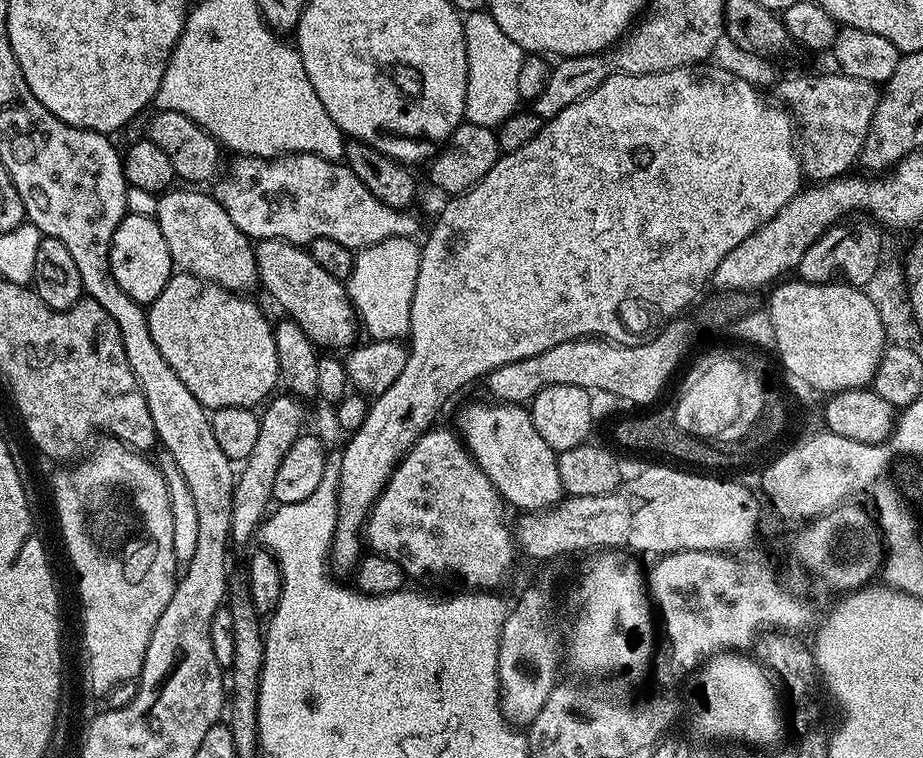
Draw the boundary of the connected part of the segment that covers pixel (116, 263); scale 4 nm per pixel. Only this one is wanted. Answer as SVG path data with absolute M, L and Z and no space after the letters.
M125 215L116 227L116 233L112 235L108 267L111 268L112 276L120 289L137 304L151 305L158 298L158 294L162 294L162 290L174 275L174 261L167 248L167 240L152 216Z

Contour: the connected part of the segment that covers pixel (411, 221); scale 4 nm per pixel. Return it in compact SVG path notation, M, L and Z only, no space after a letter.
M293 152L280 154L275 158L241 155L232 168L232 177L218 192L218 199L224 205L234 224L253 241L286 240L297 246L314 238L334 238L353 250L369 248L380 240L391 236L415 237L420 224L412 210L391 208L383 204L377 196L343 163L315 156L312 152Z

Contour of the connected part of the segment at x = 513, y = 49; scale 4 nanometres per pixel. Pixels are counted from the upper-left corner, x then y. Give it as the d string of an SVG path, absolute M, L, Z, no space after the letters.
M484 10L473 12L464 20L464 41L468 59L464 120L470 124L495 129L521 103L518 94L518 70L522 70L526 53L520 45L502 34L502 26L498 26L492 15Z

